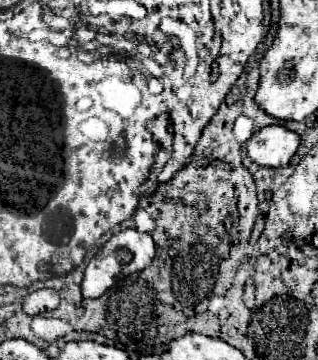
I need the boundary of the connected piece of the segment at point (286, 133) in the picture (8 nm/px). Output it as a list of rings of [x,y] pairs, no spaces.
[[[266,126],[246,142],[248,156],[268,168],[288,166],[300,146],[300,136],[284,126]]]

